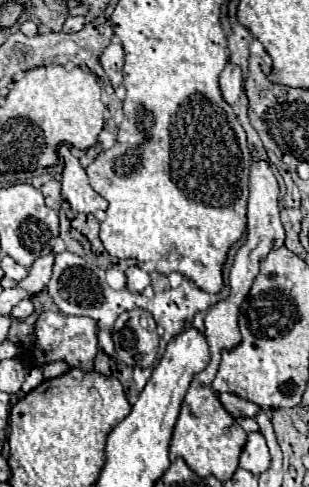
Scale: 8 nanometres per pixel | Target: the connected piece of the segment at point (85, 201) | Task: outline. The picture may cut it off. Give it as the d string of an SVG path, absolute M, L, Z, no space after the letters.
M70 145L60 147L60 157L64 159L62 171L62 197L80 213L96 213L108 207L108 201L100 197L88 183L86 169L80 165L80 159L70 153Z

